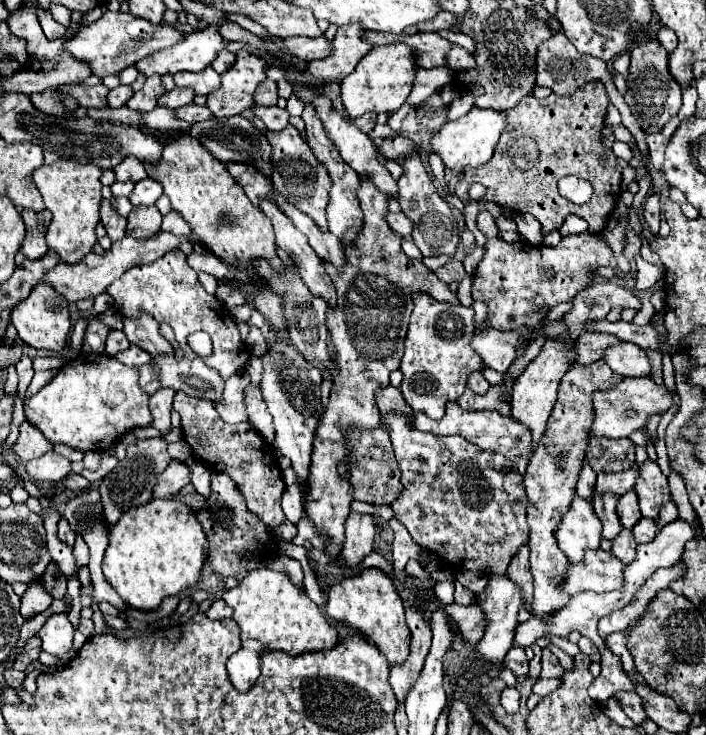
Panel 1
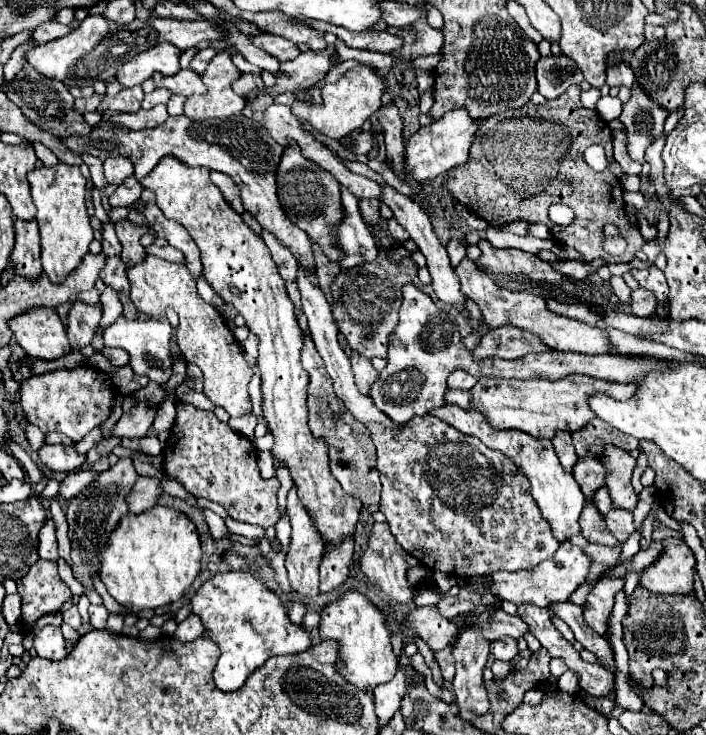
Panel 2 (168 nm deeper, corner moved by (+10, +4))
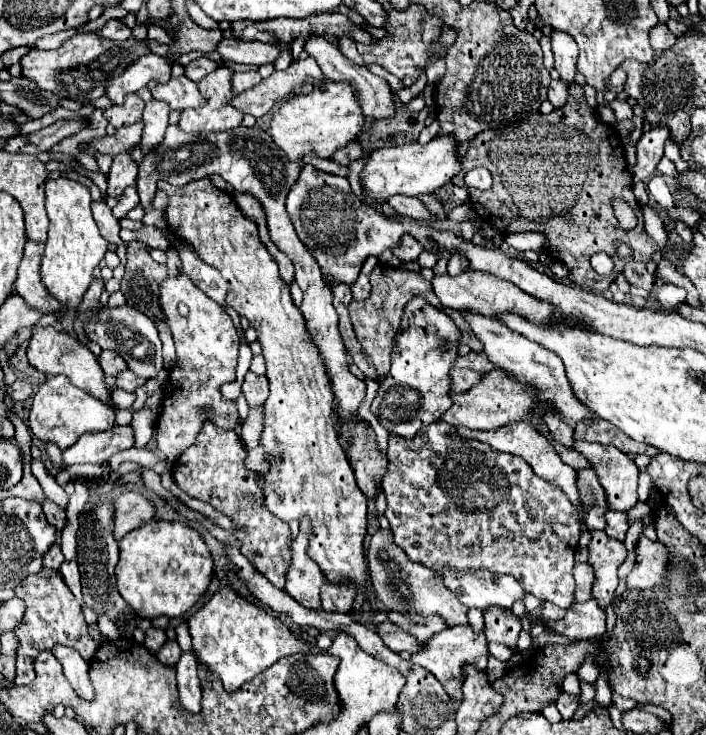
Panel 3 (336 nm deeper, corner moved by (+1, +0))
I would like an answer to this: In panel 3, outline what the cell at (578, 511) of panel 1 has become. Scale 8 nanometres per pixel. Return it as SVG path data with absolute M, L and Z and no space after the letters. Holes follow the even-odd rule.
M514 423L514 425L510 425L510 427L500 427L500 429L494 429L494 431L472 431L472 429L466 429L466 427L458 427L456 431L458 431L458 435L462 435L464 439L484 441L484 443L488 443L490 447L494 447L494 449L498 449L498 451L514 453L514 455L522 457L522 459L534 469L534 473L536 473L538 477L556 483L556 485L570 497L570 501L576 505L580 519L584 519L586 511L584 511L582 505L580 505L578 487L576 487L576 471L574 471L572 467L568 467L566 463L562 463L562 459L560 459L558 453L552 449L552 445L546 441L546 437L540 435L530 423Z

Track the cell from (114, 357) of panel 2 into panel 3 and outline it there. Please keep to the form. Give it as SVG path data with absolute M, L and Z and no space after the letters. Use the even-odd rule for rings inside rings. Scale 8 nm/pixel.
M102 351L98 355L98 363L106 375L118 375L126 369L126 361L116 351Z

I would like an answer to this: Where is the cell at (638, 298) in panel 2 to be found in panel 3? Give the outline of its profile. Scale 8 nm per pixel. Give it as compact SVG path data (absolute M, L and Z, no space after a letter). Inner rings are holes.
M666 283L656 289L656 299L662 303L662 307L666 311L674 311L680 303L686 301L686 289L672 285L672 283Z

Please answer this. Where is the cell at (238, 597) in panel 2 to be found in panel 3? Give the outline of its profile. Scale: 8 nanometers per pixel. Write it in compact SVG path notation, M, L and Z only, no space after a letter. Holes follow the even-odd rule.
M232 587L216 591L212 599L188 619L188 627L198 663L216 673L228 693L234 693L242 683L254 679L278 659L310 651L308 643L298 639L278 617L244 601Z

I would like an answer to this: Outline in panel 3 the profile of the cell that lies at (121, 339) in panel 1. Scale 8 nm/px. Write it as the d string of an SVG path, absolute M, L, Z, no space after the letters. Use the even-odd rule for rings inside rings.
M130 305L122 307L104 307L98 311L88 323L84 323L84 331L88 333L88 339L98 343L102 349L118 351L124 359L130 371L134 371L142 379L156 377L158 371L162 371L162 343L158 337L158 331L154 323L146 315L142 315L138 309Z

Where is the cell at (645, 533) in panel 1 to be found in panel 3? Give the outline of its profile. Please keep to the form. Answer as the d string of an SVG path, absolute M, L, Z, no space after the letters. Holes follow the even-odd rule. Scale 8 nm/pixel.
M606 511L604 515L606 519L606 533L618 541L624 541L626 537L626 531L628 531L628 519L626 519L626 513L620 513L620 511Z

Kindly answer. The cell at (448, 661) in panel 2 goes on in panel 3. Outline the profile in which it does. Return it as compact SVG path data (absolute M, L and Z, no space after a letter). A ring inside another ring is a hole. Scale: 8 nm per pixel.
M456 625L456 627L448 627L440 633L436 633L428 645L424 645L420 651L412 653L412 663L428 669L446 689L446 693L454 699L454 701L462 701L462 683L466 679L464 669L466 665L472 665L479 670L486 670L488 665L488 641L482 635L474 635L470 625Z

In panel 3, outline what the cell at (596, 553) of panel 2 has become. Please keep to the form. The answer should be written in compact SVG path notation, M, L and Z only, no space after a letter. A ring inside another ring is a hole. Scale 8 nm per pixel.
M576 563L574 565L574 579L576 579L576 591L574 601L584 603L592 597L592 585L594 585L594 571L588 563Z

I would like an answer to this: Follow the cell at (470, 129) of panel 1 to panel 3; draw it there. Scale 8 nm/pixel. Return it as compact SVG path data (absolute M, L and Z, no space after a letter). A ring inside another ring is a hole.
M434 137L426 145L406 143L402 147L398 145L398 147L376 149L370 153L370 157L360 173L360 183L376 203L384 203L392 195L434 193L460 171L460 161L456 157L454 145L456 145L456 141L452 137Z

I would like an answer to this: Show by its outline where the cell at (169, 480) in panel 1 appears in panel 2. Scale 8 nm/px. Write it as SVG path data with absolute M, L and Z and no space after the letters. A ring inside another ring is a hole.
M139 477L129 493L129 511L131 513L141 513L153 505L157 505L159 497L163 493L161 479L155 477Z

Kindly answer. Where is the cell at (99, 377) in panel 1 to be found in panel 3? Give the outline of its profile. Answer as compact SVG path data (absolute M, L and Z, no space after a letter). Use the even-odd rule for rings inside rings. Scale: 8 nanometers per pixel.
M50 377L46 383L40 385L38 393L32 397L30 407L30 433L38 437L42 443L54 443L62 451L72 447L82 433L94 433L94 431L106 431L114 427L116 409L94 399L86 391L74 387L66 377Z

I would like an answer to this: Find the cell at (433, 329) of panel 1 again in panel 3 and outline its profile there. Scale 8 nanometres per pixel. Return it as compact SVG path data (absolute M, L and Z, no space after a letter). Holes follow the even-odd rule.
M414 297L402 315L398 335L392 347L392 365L386 379L370 405L370 411L380 425L390 433L412 439L422 427L438 421L452 405L450 401L450 367L458 355L460 329L440 309L432 307L426 299Z

